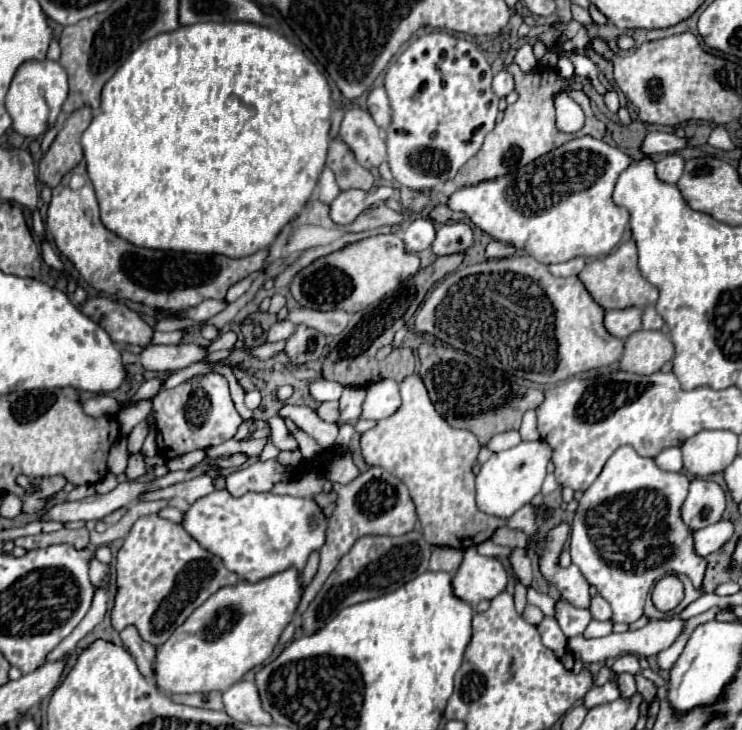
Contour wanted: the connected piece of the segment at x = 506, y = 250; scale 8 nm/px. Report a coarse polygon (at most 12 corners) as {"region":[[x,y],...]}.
{"region":[[491,242],[485,258],[497,260],[513,256],[515,248],[503,242]]}

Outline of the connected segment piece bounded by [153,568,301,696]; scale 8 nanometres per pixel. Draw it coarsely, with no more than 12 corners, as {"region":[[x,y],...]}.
{"region":[[295,568],[221,588],[157,648],[169,696],[227,690],[295,616]]}

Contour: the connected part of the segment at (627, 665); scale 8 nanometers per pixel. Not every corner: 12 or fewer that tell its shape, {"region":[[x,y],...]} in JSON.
{"region":[[631,654],[619,656],[613,672],[639,674],[639,660]]}

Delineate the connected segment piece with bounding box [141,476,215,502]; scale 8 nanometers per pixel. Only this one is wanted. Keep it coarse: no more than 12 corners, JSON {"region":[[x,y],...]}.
{"region":[[197,476],[189,482],[147,492],[143,500],[183,498],[197,502],[211,494],[209,476]]}

